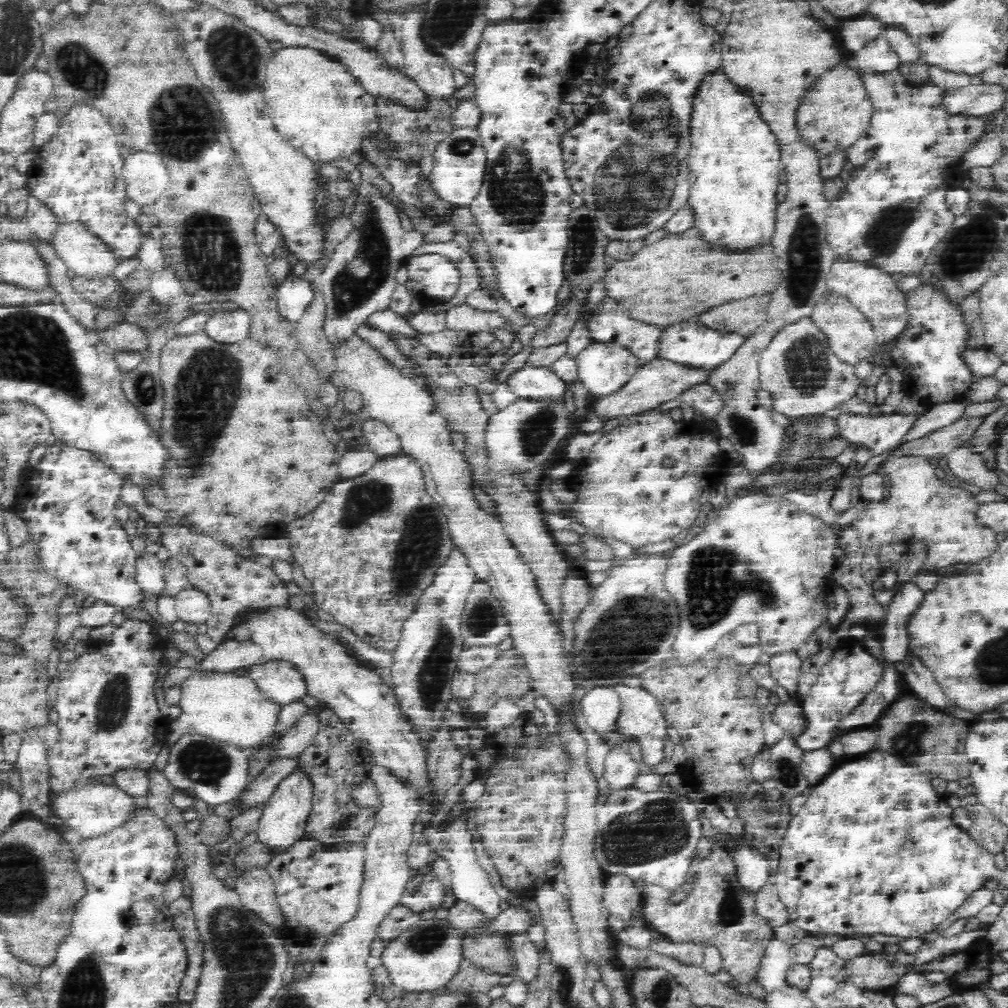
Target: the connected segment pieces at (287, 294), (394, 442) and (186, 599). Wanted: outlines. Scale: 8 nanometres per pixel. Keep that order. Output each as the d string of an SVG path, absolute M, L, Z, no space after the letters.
M288 278L278 282L275 297L281 316L288 322L296 324L316 296L314 289L313 283L304 278Z
M366 419L361 422L360 428L366 437L367 448L374 451L380 459L403 452L401 440L386 423L376 419Z
M188 585L175 596L176 614L182 622L204 624L211 617L211 602L208 595Z

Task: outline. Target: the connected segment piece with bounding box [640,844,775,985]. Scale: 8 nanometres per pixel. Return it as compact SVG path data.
M710 844L710 855L696 857L691 862L688 876L696 876L697 883L691 896L681 903L668 903L672 893L658 887L644 887L644 921L655 935L674 944L693 942L704 947L713 944L721 952L723 970L739 984L756 981L759 964L766 944L775 936L768 921L754 912L755 896L745 892L738 883L733 855L722 844Z

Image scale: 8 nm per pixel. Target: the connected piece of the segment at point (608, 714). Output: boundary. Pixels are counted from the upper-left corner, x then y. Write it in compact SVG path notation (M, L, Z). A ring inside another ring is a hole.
M595 686L580 701L584 721L600 736L614 732L620 704L619 694L611 686Z

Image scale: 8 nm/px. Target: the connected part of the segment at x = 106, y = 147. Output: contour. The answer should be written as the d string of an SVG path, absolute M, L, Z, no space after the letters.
M78 103L70 107L68 114L61 118L58 130L37 151L34 164L27 170L26 187L42 204L46 205L59 223L80 222L102 243L119 264L130 260L140 252L146 234L138 229L138 223L124 211L126 183L122 179L124 156L118 142L118 135L102 113L93 106Z

